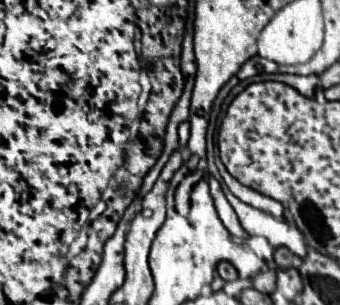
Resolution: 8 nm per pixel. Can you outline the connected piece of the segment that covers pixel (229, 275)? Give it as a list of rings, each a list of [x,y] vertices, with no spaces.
[[[221,262],[221,264],[217,266],[217,272],[219,272],[219,276],[221,276],[225,282],[231,282],[231,280],[237,280],[237,278],[239,278],[237,270],[235,270],[229,262]]]

